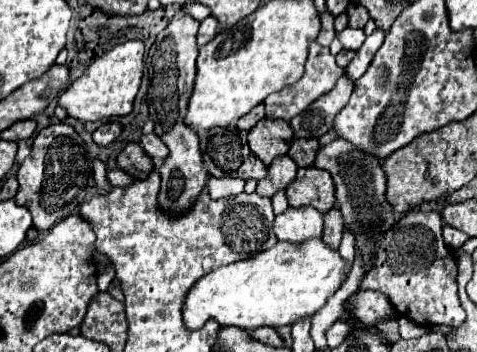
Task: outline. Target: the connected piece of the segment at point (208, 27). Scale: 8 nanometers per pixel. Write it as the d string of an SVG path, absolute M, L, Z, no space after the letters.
M208 16L206 20L200 22L200 30L198 30L198 46L204 46L204 44L210 42L216 34L218 34L218 22L216 22L216 18Z

